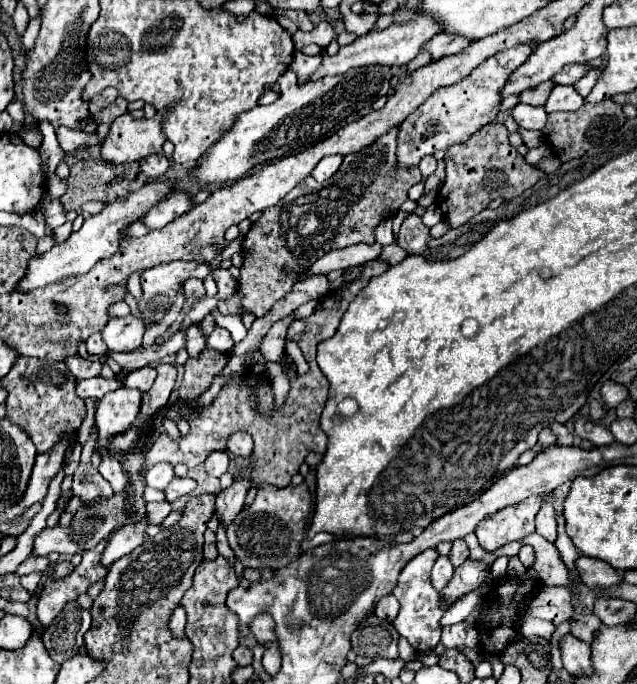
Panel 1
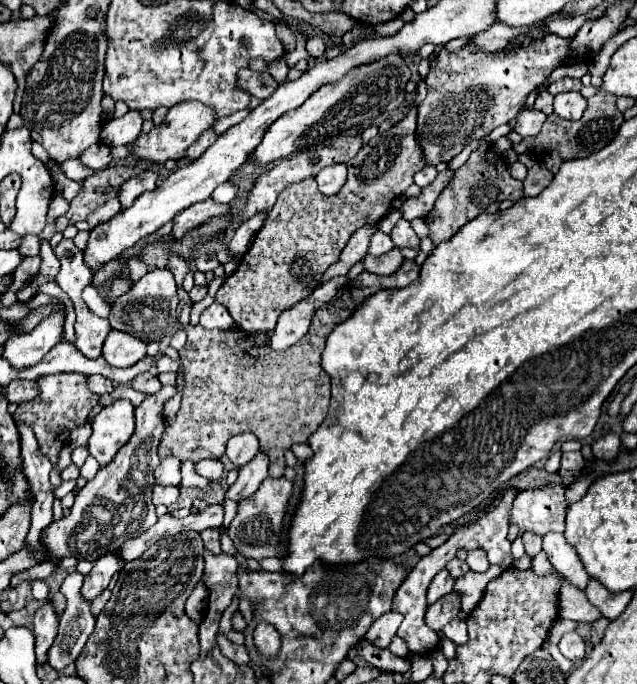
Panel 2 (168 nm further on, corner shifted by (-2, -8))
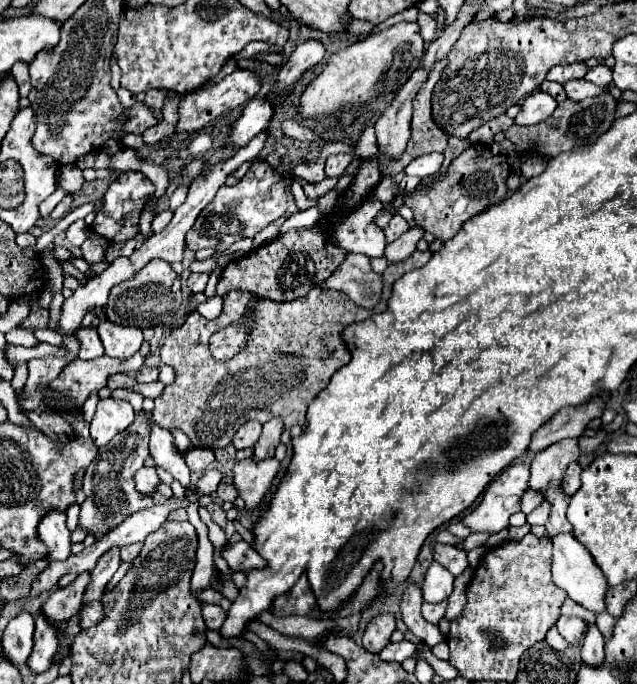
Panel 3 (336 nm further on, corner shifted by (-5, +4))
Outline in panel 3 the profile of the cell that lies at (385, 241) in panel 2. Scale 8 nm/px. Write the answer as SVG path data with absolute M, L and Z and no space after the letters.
M367 199L349 218L335 228L331 234L333 242L345 252L361 252L371 258L383 256L385 250L385 234L377 228L374 218L381 211L383 204L375 199Z

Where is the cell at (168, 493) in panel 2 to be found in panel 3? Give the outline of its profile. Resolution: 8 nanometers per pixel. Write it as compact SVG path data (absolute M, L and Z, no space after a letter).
M143 466L141 470L135 472L135 488L137 488L139 492L143 492L143 494L149 494L149 490L153 490L157 482L161 482L161 480L159 480L155 468Z

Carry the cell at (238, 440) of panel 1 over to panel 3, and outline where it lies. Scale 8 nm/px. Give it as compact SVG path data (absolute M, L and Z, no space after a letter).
M257 420L245 422L245 424L237 430L237 434L235 434L235 438L233 438L235 448L237 448L237 450L253 448L255 442L259 440L259 436L261 436L261 428L263 428L263 426L261 426L261 422L257 422Z

